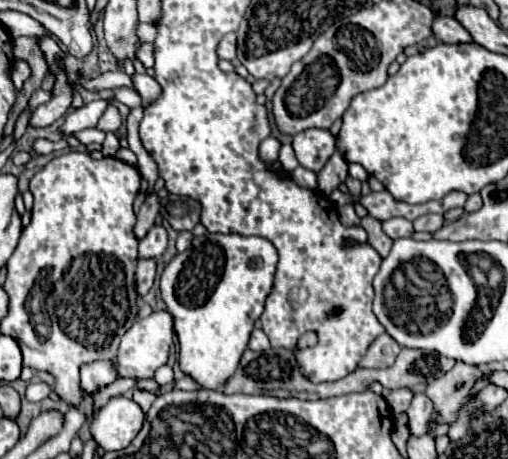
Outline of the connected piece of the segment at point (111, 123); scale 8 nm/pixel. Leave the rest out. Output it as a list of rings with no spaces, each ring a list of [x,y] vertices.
[[[109,105],[107,107],[107,111],[101,115],[101,119],[99,119],[99,123],[97,123],[97,127],[95,129],[99,129],[99,131],[117,131],[119,129],[119,125],[121,125],[121,115],[119,115],[119,111],[117,111],[117,107],[113,107],[113,105]]]

